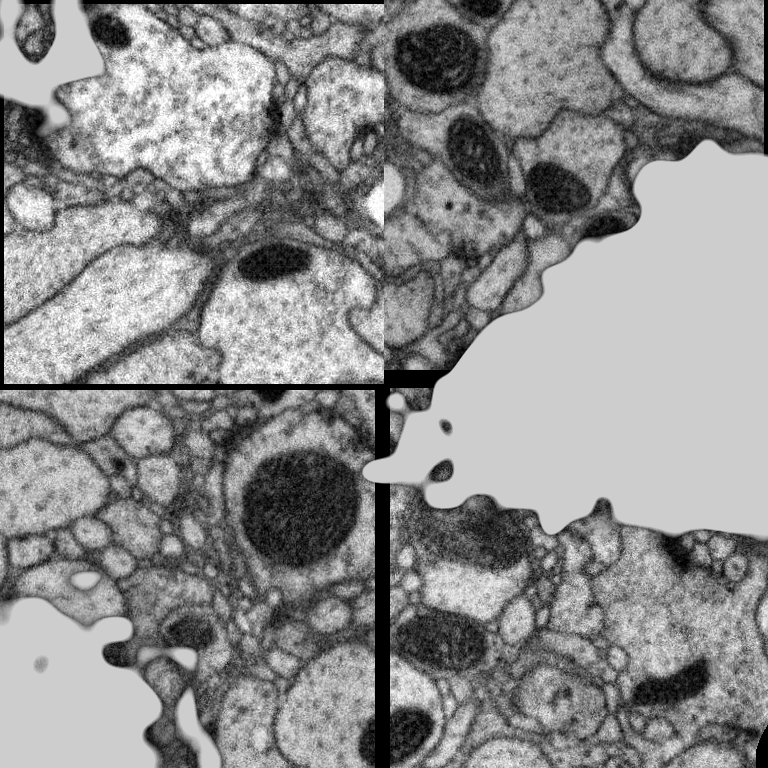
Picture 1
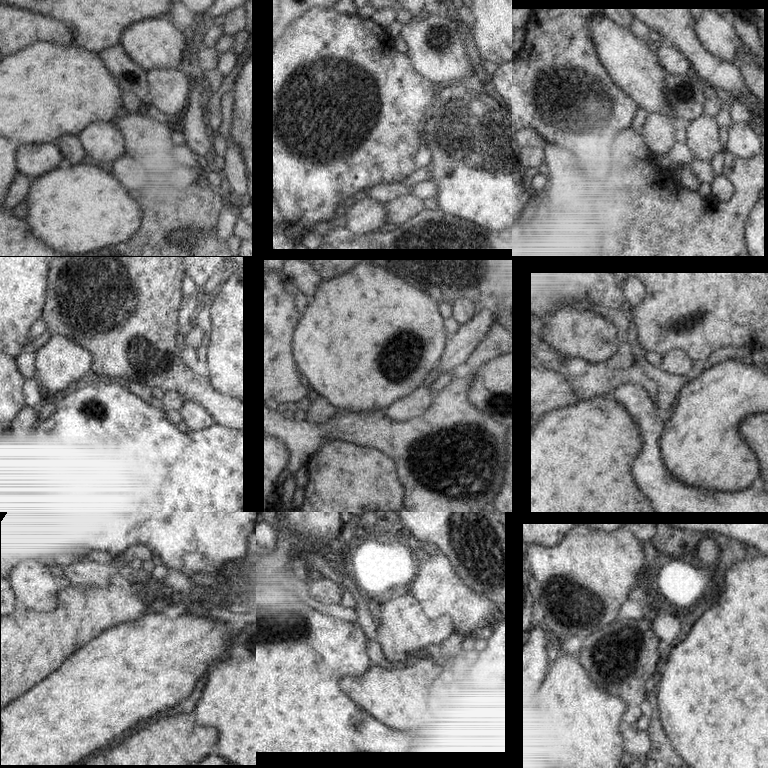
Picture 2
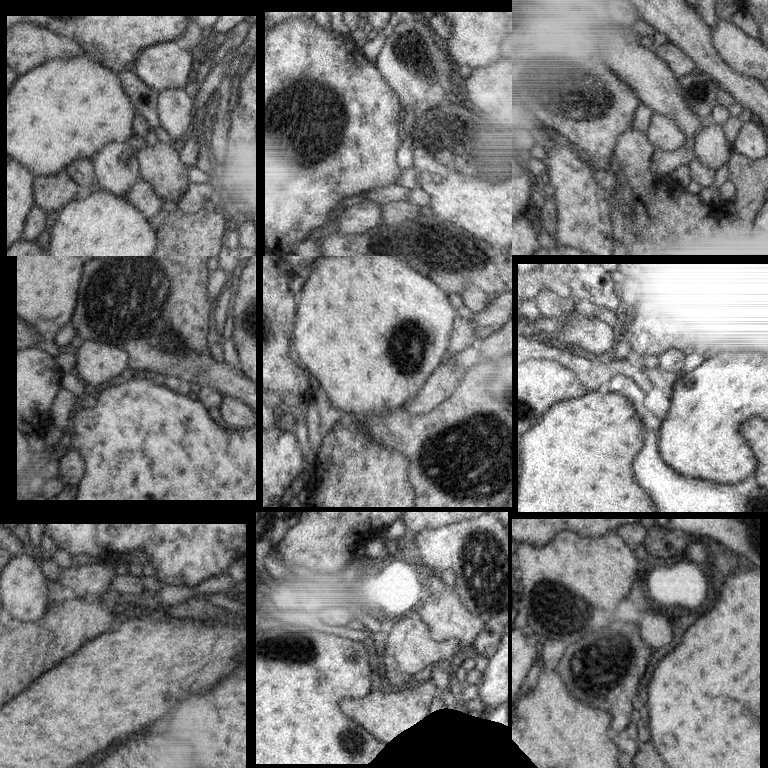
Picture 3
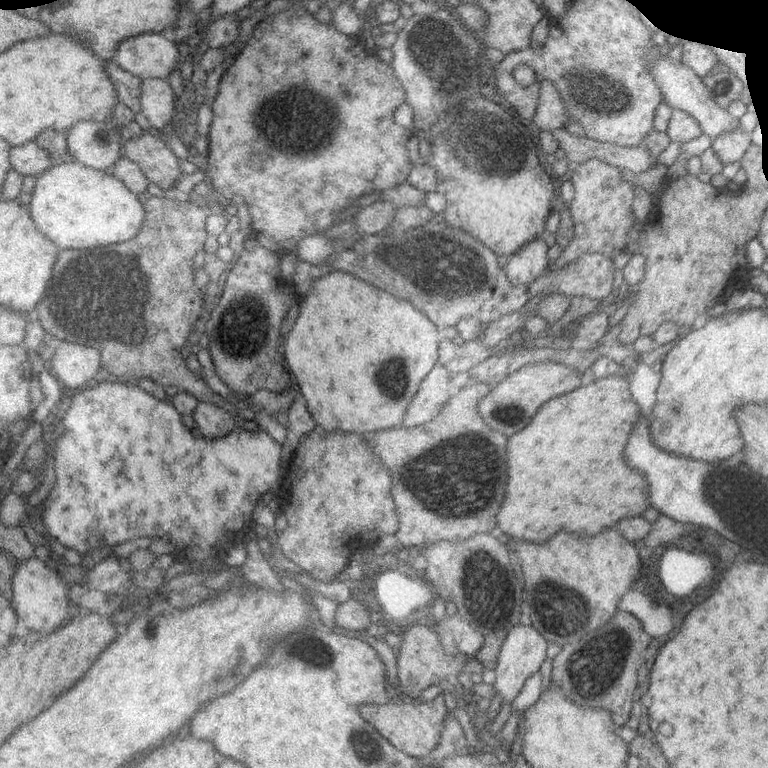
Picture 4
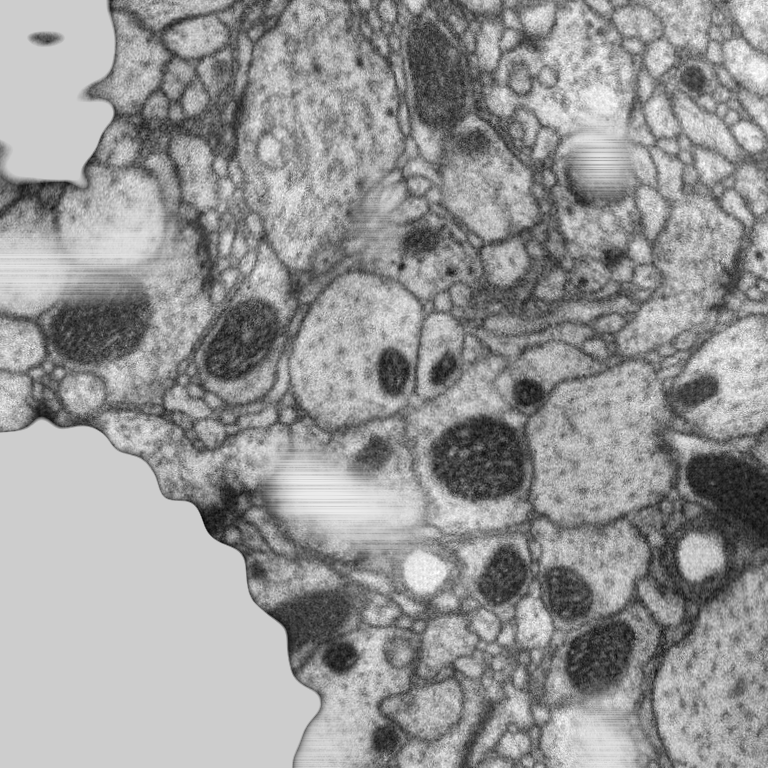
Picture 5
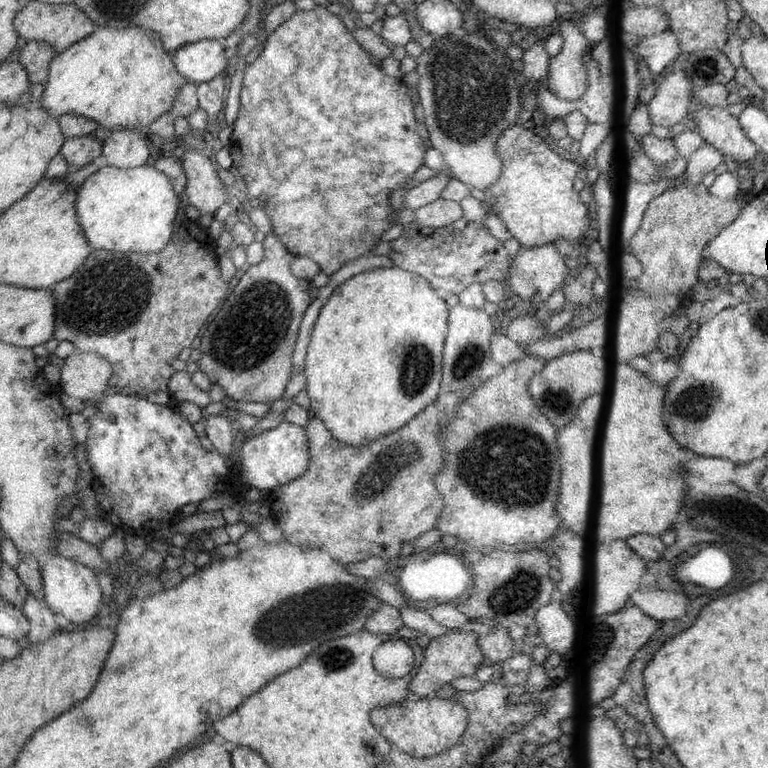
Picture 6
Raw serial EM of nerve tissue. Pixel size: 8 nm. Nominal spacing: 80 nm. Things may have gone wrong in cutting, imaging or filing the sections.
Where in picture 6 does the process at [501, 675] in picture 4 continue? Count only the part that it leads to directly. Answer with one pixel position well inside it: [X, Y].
[556, 631]

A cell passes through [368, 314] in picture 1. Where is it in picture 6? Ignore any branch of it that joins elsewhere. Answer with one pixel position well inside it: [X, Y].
[422, 729]

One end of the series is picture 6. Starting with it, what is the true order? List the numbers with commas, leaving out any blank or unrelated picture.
6, 5, 4, 3, 2, 1

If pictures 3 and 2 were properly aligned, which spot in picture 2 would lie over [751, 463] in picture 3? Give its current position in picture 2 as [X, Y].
[759, 467]

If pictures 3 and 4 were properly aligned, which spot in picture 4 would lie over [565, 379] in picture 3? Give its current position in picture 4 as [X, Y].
[551, 378]

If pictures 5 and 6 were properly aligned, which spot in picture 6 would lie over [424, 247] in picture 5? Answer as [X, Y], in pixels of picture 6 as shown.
[453, 247]

